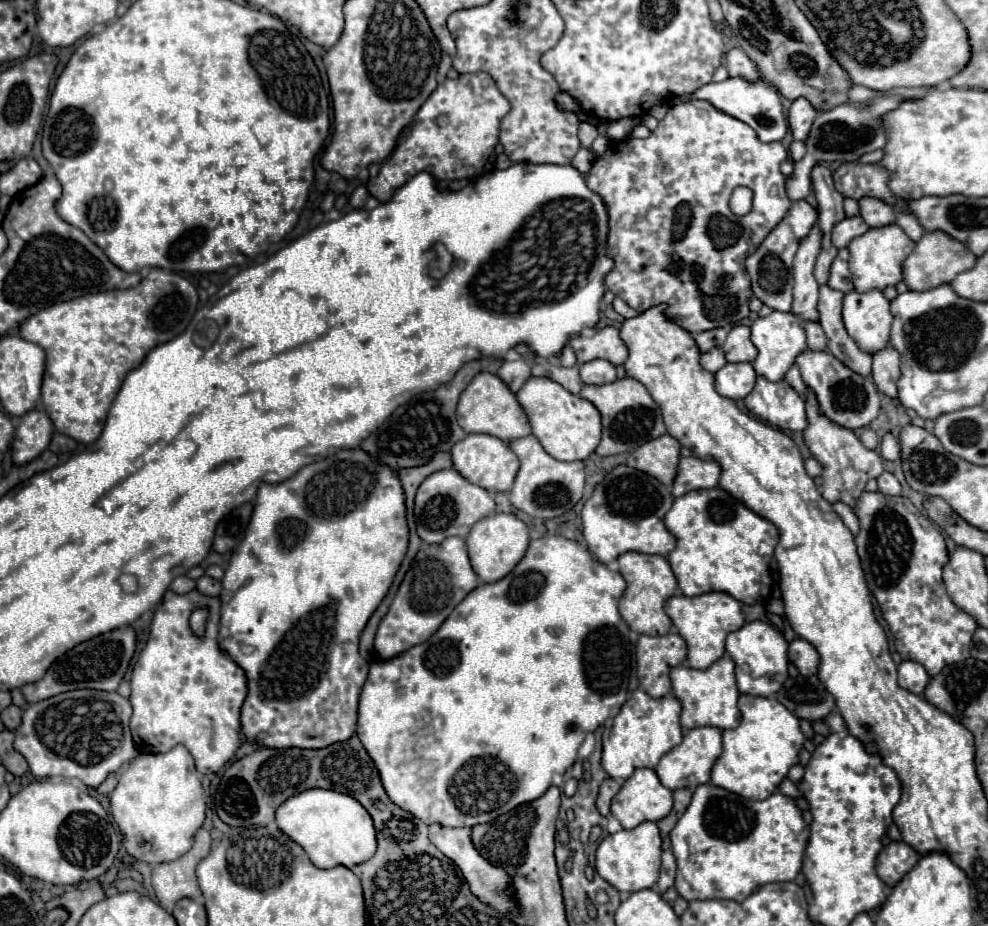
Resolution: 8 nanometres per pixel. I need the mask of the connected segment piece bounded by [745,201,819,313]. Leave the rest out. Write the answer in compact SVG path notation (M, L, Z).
M795 201L789 213L779 221L779 225L765 237L765 241L751 253L745 261L745 269L751 277L753 295L773 311L791 311L793 301L793 275L791 265L793 257L799 249L799 243L809 235L811 227L817 223L817 209L811 207L807 201Z

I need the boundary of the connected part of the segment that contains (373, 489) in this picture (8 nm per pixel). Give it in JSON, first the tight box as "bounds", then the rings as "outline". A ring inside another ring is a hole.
{"bounds":[219,449,409,749],"outline":[[[361,449],[331,451],[327,459],[305,465],[299,473],[295,473],[291,479],[283,483],[277,483],[277,485],[263,483],[257,491],[255,509],[253,509],[253,515],[251,515],[251,521],[249,521],[249,527],[243,539],[245,541],[231,555],[229,567],[221,581],[223,591],[221,591],[221,623],[219,623],[219,647],[247,675],[247,697],[241,707],[243,737],[247,741],[253,741],[261,747],[271,747],[271,749],[287,749],[287,747],[323,749],[323,747],[329,747],[331,743],[351,739],[351,735],[355,735],[355,725],[357,725],[359,693],[369,673],[369,663],[359,655],[359,635],[365,629],[373,611],[379,607],[379,603],[387,595],[393,583],[393,577],[407,553],[409,529],[407,529],[407,519],[405,519],[405,495],[403,495],[397,475],[389,467],[379,465],[373,457],[369,457]],[[257,539],[275,539],[275,541],[271,545],[257,549]]]}

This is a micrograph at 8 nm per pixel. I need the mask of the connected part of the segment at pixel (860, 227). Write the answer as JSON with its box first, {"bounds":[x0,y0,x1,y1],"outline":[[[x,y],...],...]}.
{"bounds":[831,217,869,249],"outline":[[[847,217],[847,219],[839,221],[833,227],[833,231],[831,231],[833,245],[837,249],[843,249],[843,247],[847,247],[851,243],[851,239],[855,239],[855,237],[867,233],[867,231],[869,231],[869,227],[867,227],[867,223],[861,217]]]}

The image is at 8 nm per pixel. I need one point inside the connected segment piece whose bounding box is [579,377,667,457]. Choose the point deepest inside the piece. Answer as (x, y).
(629, 416)

